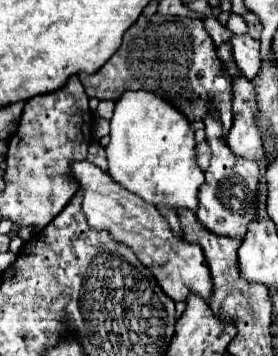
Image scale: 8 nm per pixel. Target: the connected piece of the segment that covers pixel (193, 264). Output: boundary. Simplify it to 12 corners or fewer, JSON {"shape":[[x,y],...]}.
{"shape":[[87,159],[71,163],[89,227],[133,249],[173,301],[209,299],[201,247]]}

